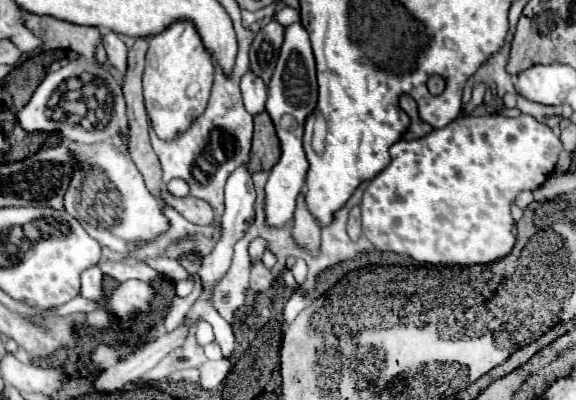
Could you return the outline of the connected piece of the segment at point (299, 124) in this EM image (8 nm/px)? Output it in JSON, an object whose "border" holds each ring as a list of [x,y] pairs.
{"border":[[[294,22],[284,30],[284,44],[274,68],[272,82],[268,86],[268,100],[266,100],[266,112],[274,122],[282,148],[282,156],[278,164],[270,170],[270,180],[266,184],[266,222],[270,226],[284,226],[294,216],[296,196],[300,194],[308,172],[308,160],[302,150],[302,132],[306,118],[316,108],[316,102],[318,102],[318,86],[316,86],[316,64],[312,46],[306,28],[300,22]]]}

